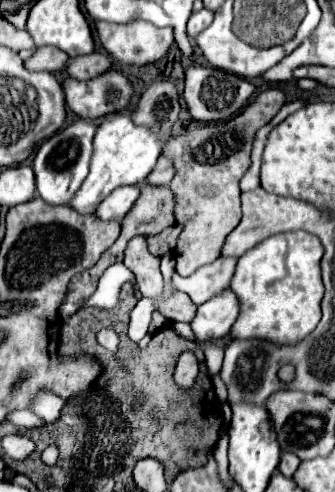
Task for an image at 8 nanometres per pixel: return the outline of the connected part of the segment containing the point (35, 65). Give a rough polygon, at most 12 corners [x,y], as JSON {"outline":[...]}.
{"outline":[[42,46],[24,68],[58,72],[64,68],[68,54],[60,48]]}

